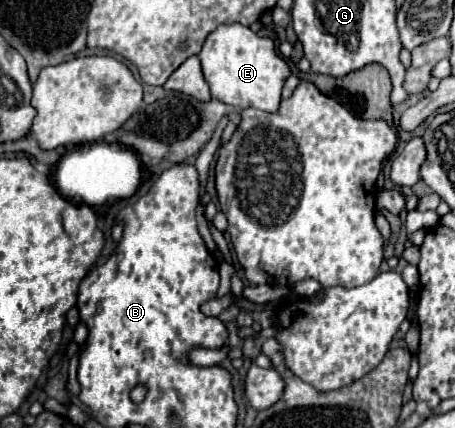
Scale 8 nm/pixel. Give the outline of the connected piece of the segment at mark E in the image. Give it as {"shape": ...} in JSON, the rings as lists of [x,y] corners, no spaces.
{"shape":[[[233,23],[219,25],[203,43],[199,53],[205,81],[209,83],[211,97],[225,101],[233,107],[255,107],[263,111],[277,111],[281,101],[283,79],[291,73],[283,57],[277,55],[275,45],[267,37],[257,37],[249,27]]]}

